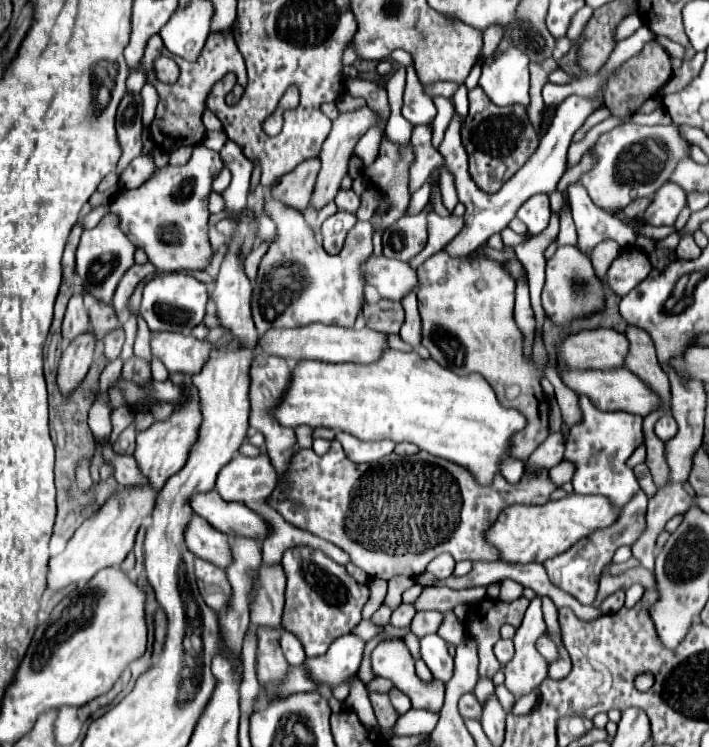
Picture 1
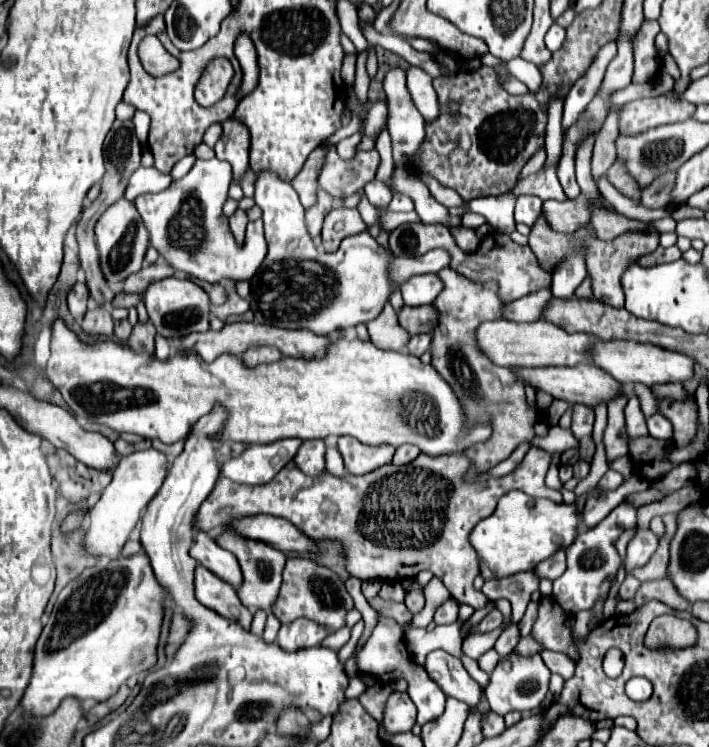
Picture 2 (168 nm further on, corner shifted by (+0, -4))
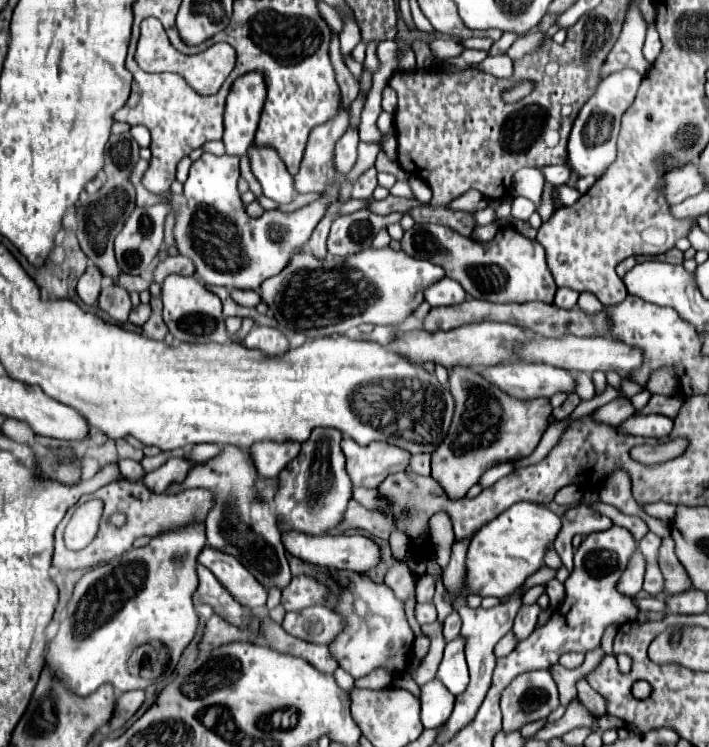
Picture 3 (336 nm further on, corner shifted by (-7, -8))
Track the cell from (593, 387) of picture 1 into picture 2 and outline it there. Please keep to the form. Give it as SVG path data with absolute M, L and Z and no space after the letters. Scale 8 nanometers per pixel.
M575 365L575 367L523 367L523 369L515 369L515 375L531 385L537 391L545 391L549 395L553 395L555 399L563 399L571 405L575 403L583 403L589 407L595 407L601 401L609 401L613 399L619 391L621 391L621 383L617 383L613 377L609 377L609 373L605 373L603 369L597 369L595 365Z

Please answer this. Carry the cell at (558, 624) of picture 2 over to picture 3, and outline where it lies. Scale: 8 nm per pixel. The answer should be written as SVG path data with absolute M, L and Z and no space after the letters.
M570 651L570 653L564 653L564 655L560 657L560 665L564 665L566 669L576 669L576 667L580 667L582 663L584 663L584 655L582 655L582 653Z

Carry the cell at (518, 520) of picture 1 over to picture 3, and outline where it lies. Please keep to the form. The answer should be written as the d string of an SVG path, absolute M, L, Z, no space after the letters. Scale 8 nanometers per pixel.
M522 501L500 513L486 523L470 541L466 567L468 589L466 593L478 593L480 597L506 597L518 589L526 577L536 573L544 565L544 555L552 547L562 529L562 517L544 505Z

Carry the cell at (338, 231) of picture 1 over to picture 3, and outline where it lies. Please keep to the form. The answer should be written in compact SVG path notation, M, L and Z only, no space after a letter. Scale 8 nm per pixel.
M368 209L336 217L328 237L328 251L338 257L348 257L358 249L366 249L372 245L372 239L380 229L386 229L390 223L400 221L400 217L400 213L380 217Z

